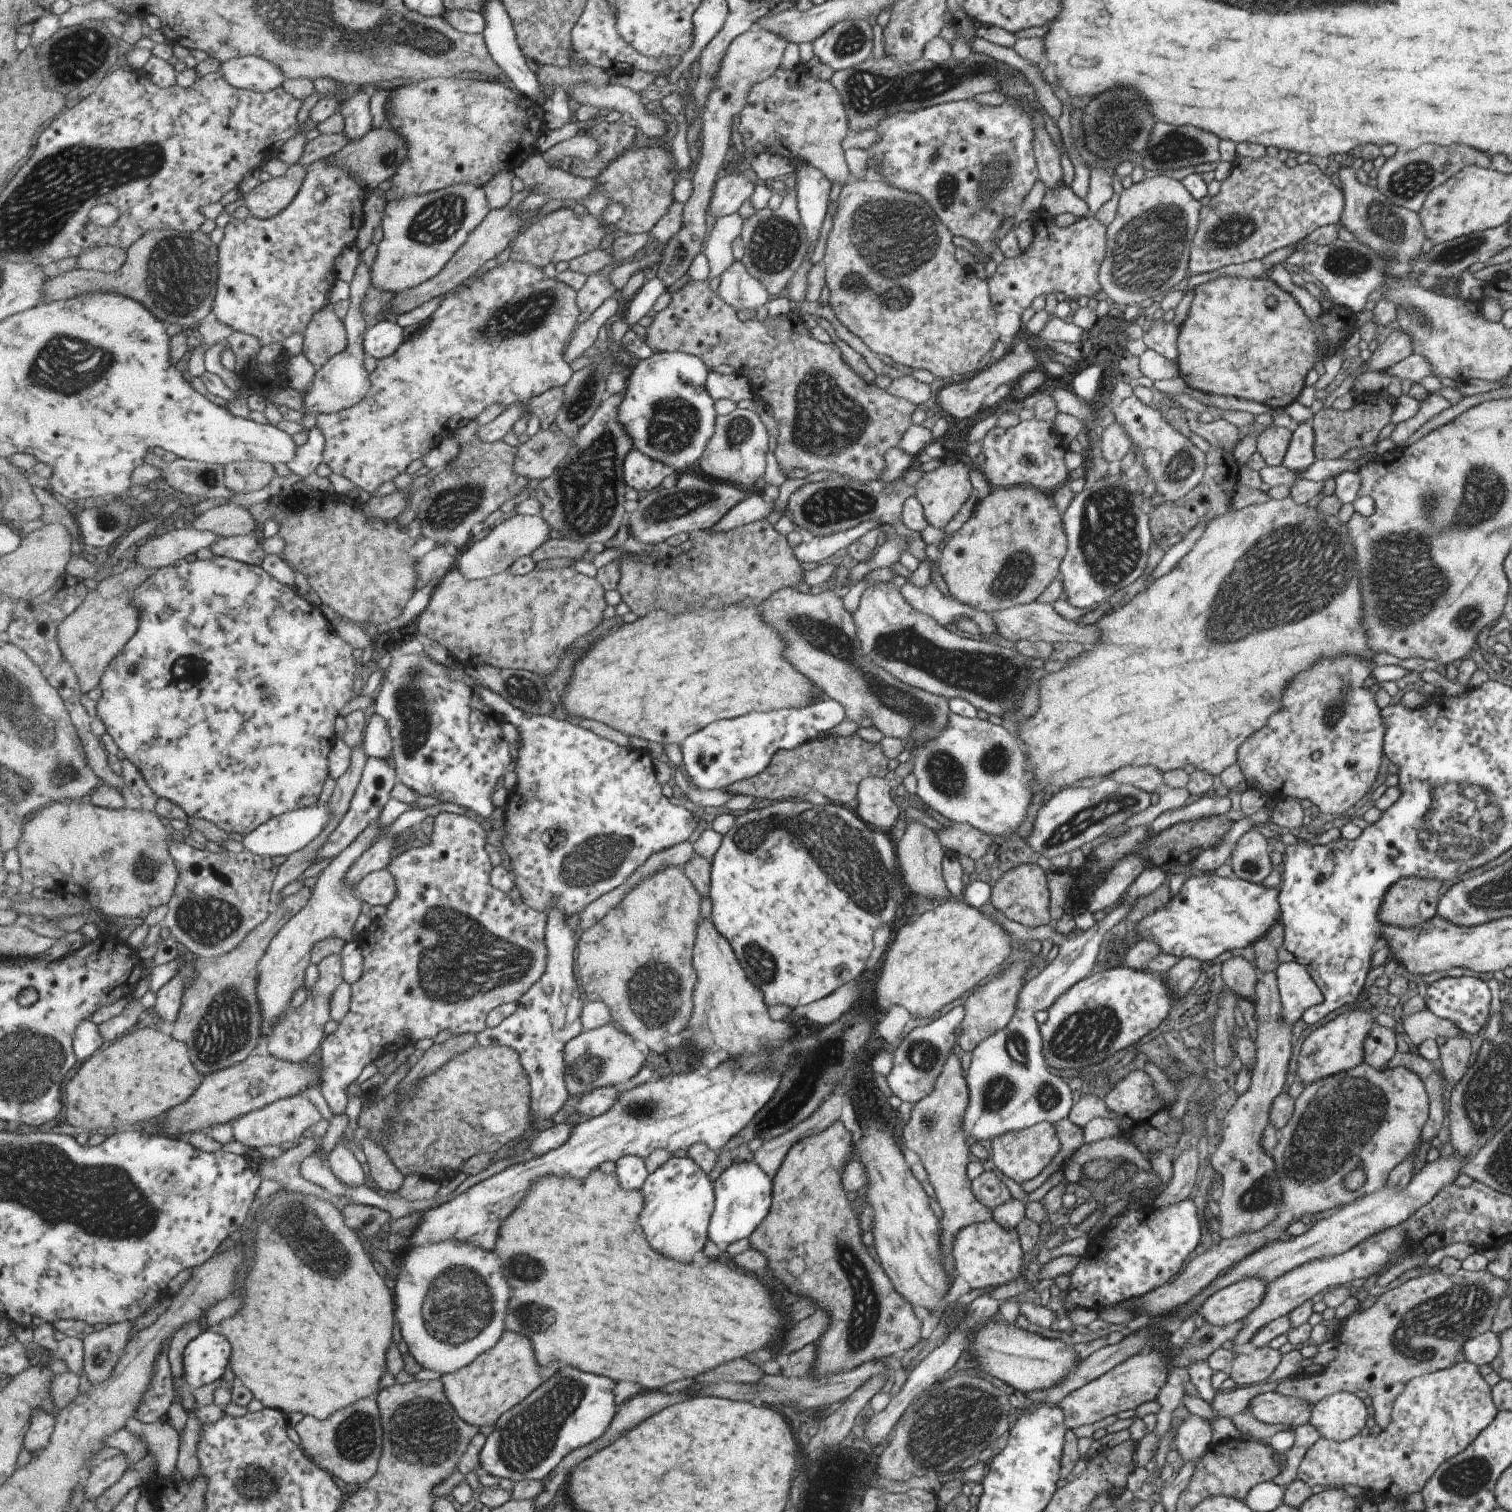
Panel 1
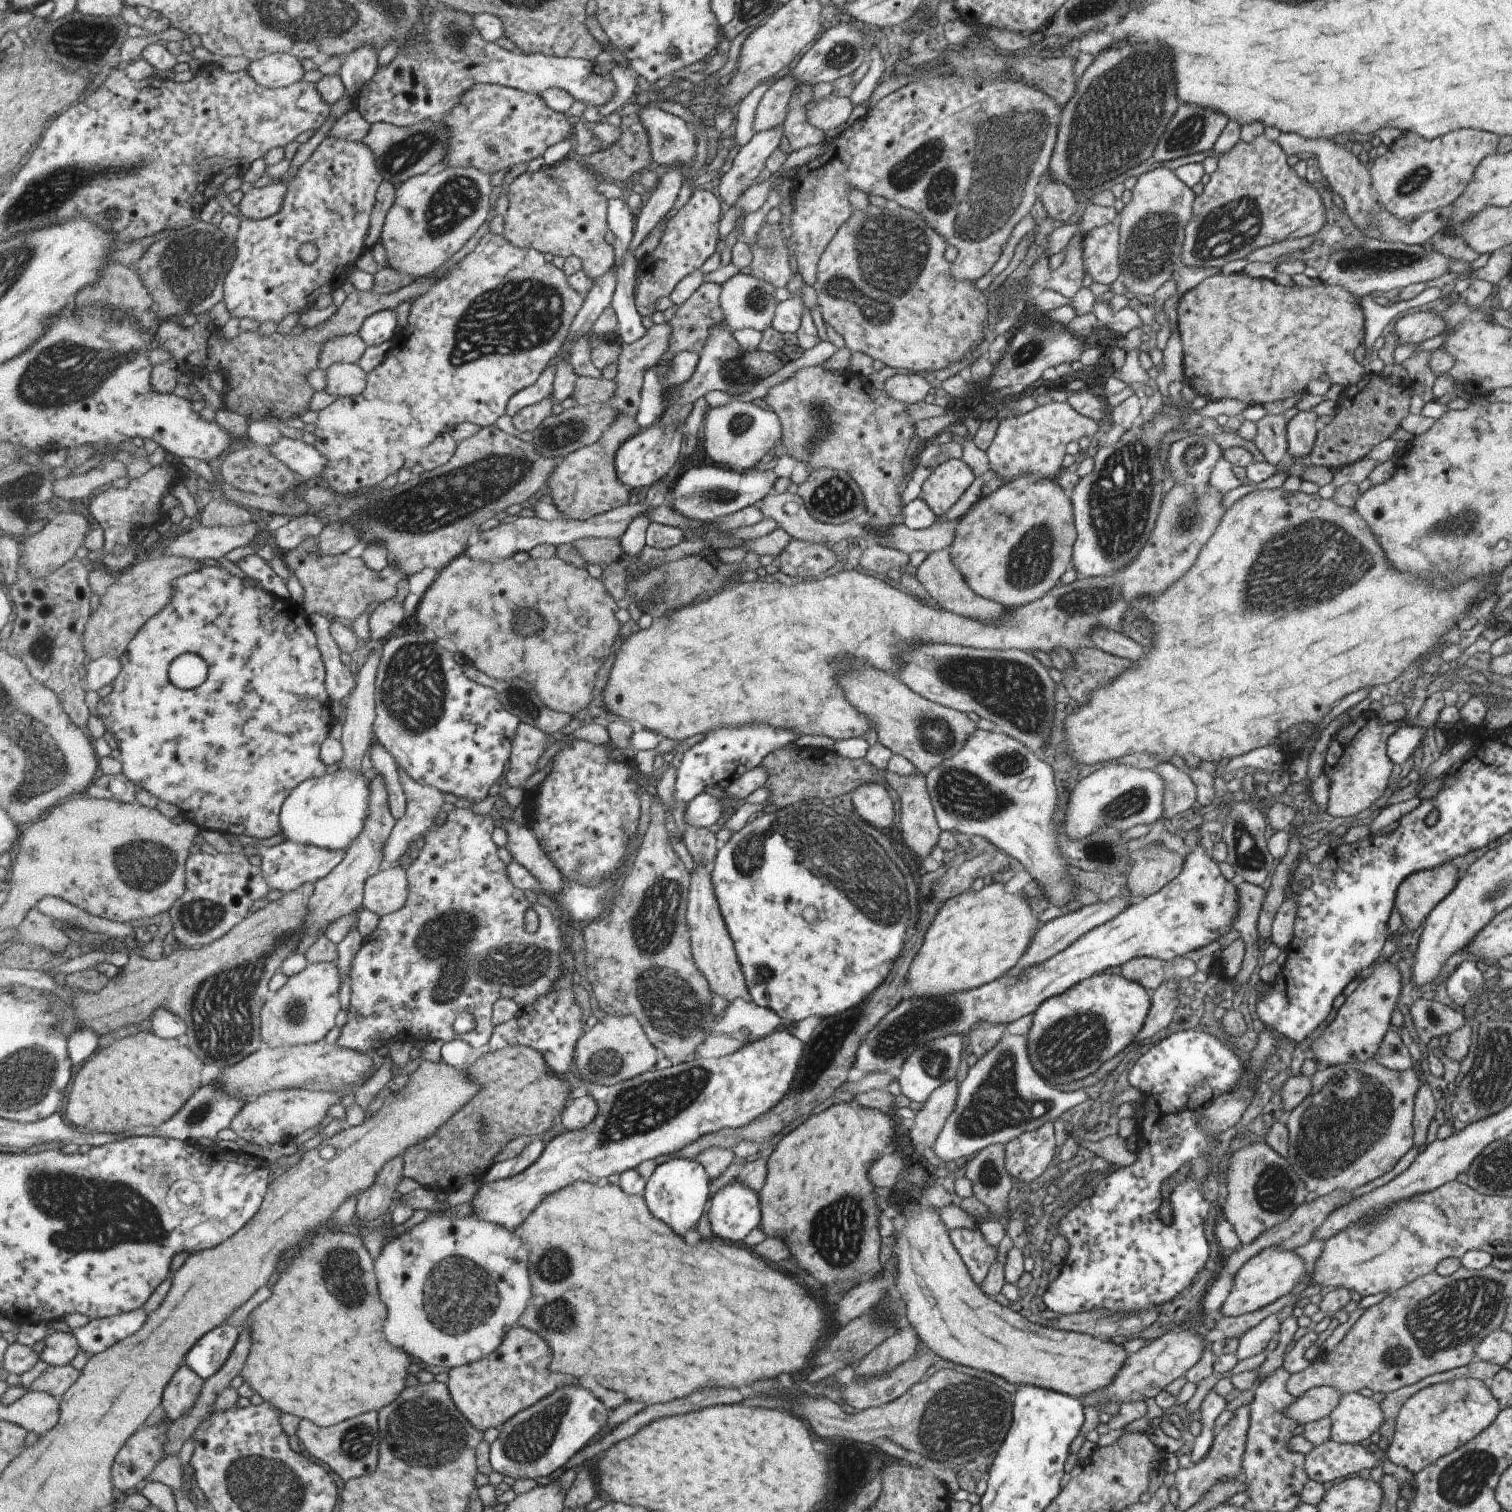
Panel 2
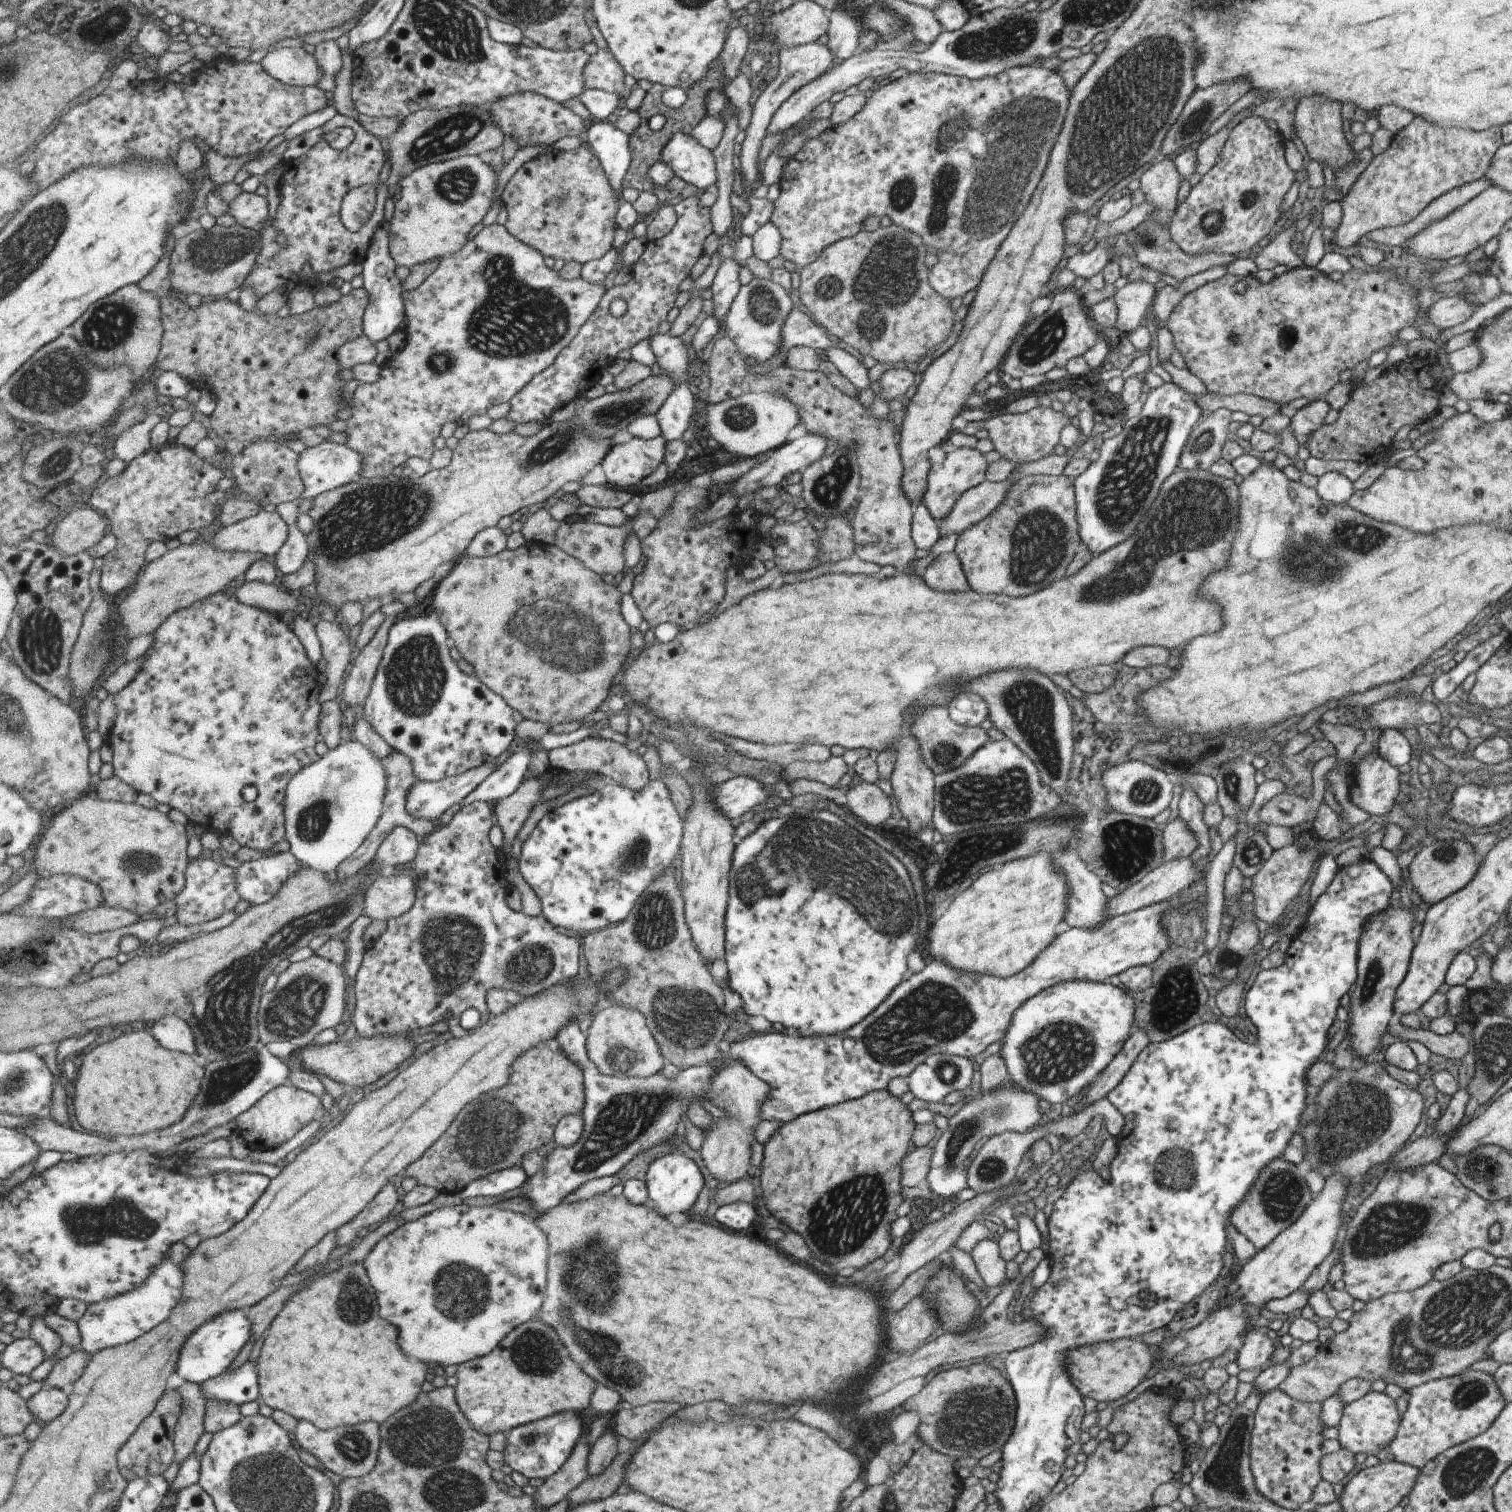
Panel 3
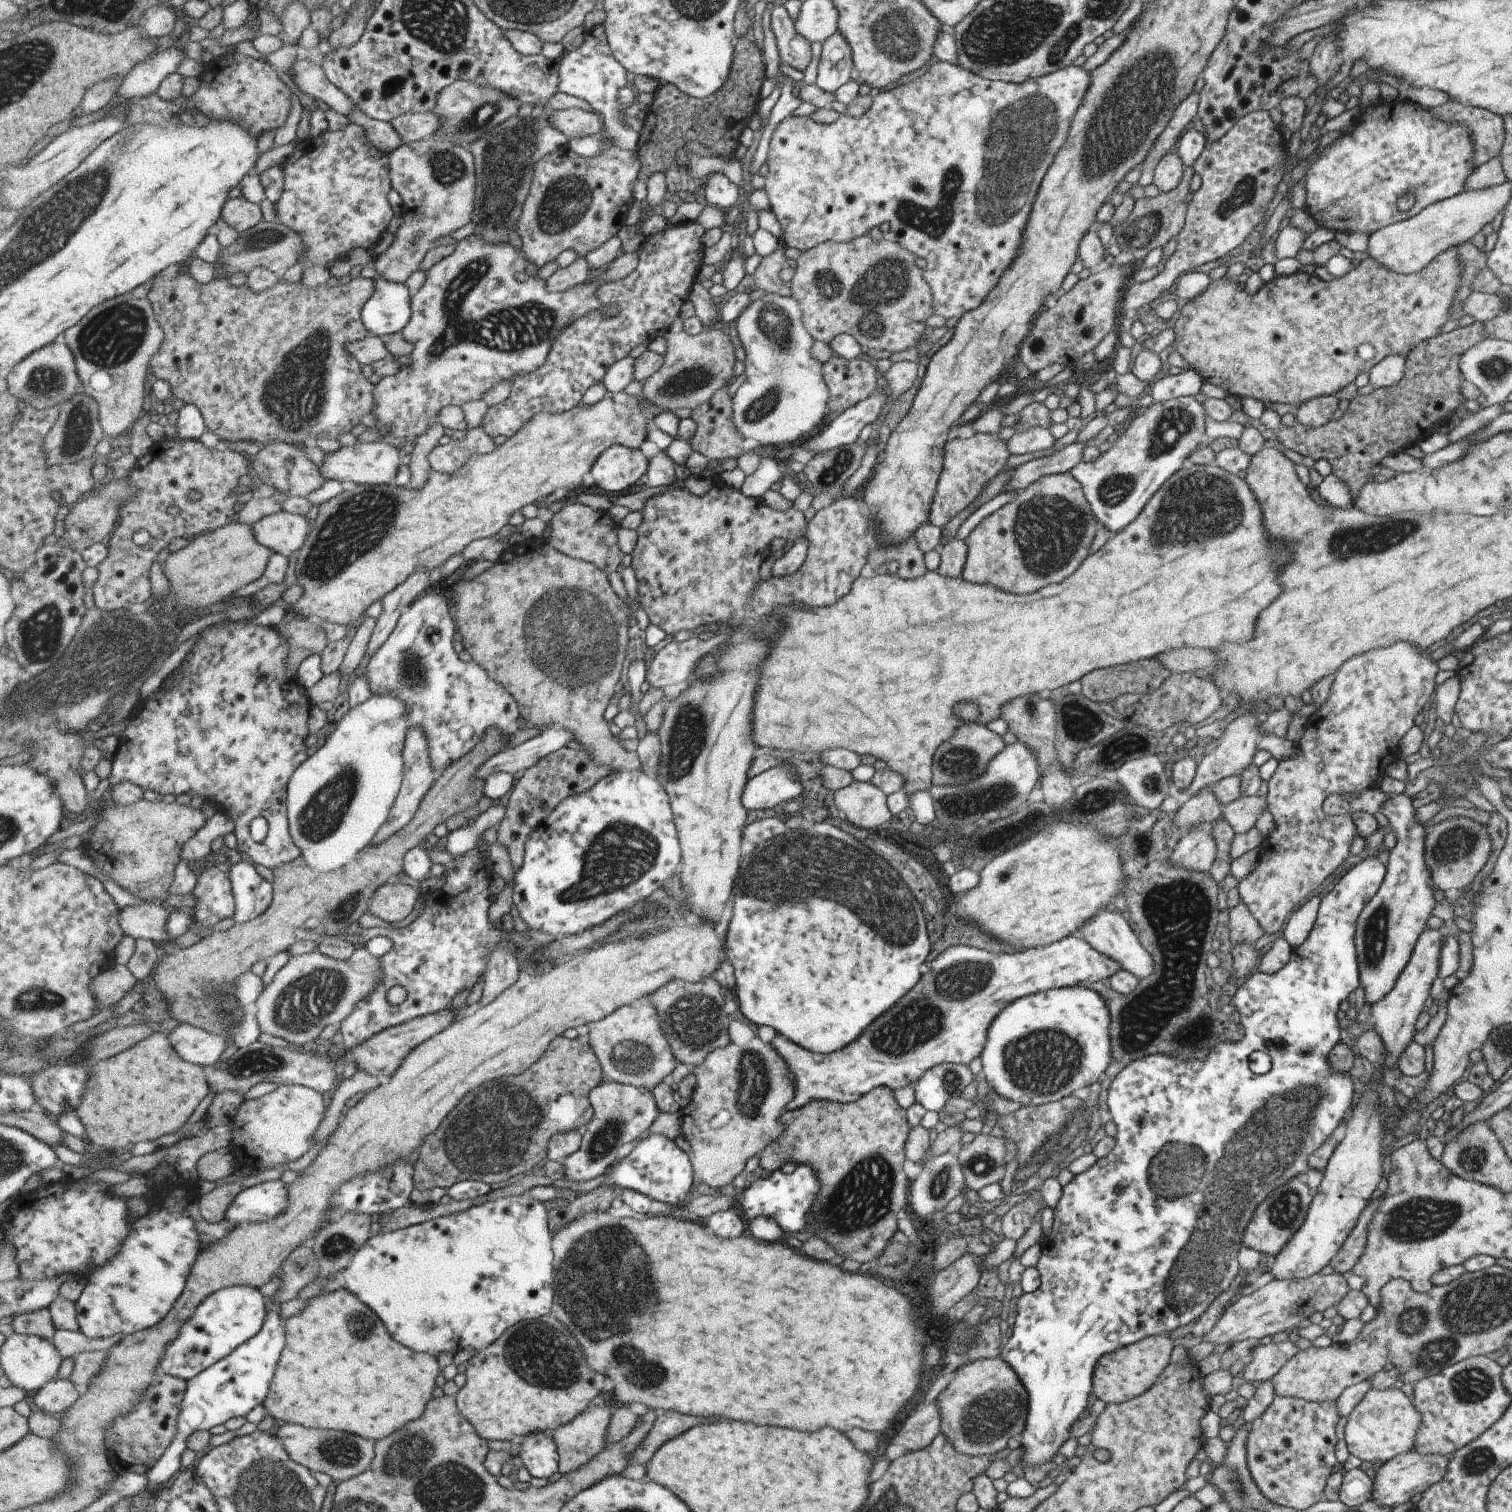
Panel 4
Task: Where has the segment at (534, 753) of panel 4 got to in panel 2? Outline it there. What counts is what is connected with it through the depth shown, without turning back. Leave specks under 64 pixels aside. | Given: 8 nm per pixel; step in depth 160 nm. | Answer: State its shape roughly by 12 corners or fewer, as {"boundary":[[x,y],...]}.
{"boundary":[[398,767],[408,798],[406,813],[385,843],[383,864],[435,824],[443,791],[413,780]]}

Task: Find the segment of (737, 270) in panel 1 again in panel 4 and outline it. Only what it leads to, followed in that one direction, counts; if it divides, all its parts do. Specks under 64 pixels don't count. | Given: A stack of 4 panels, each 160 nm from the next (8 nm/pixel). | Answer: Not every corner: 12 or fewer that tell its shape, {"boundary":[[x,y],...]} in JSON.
{"boundary":[[756,291],[735,318],[731,420],[760,446],[815,432],[828,388],[798,302]]}

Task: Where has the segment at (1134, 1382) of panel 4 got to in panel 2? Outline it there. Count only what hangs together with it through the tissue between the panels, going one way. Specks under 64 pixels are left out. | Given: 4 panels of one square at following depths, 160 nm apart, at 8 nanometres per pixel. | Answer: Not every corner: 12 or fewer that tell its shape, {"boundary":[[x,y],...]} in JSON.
{"boundary":[[897,1195],[893,1286],[929,1353],[1076,1399],[1129,1353],[985,1296]]}

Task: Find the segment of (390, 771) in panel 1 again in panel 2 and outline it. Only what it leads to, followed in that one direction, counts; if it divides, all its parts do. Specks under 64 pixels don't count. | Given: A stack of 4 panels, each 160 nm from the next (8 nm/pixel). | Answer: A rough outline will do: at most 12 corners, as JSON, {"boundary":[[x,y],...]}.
{"boundary":[[287,841],[263,850],[266,883],[287,894],[316,883],[347,849]]}

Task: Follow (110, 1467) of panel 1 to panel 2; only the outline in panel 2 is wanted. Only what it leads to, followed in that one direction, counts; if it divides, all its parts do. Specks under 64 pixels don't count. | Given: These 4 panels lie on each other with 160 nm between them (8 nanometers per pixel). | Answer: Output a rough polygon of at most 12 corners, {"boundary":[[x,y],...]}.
{"boundary":[[145,1427],[117,1454],[115,1488],[131,1490],[165,1458],[166,1430]]}

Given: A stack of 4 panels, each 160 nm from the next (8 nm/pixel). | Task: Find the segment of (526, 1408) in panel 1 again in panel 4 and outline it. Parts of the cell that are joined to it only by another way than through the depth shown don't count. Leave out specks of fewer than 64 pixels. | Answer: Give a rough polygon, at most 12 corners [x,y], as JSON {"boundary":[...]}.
{"boundary":[[551,1431],[523,1438],[518,1456],[531,1476],[560,1472]]}

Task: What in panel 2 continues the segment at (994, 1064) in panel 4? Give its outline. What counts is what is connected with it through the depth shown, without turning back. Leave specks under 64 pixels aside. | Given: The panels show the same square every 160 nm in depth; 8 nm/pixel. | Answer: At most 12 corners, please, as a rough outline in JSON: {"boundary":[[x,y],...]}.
{"boundary":[[1105,972],[1032,1012],[1029,1062],[1081,1080],[1136,1038],[1150,1007]]}

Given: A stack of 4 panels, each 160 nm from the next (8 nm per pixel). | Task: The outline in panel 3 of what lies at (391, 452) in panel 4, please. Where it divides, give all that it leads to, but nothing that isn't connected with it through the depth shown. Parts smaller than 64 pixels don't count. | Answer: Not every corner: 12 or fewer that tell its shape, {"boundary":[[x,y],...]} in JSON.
{"boundary":[[323,441],[299,453],[302,498],[355,482],[364,459]]}

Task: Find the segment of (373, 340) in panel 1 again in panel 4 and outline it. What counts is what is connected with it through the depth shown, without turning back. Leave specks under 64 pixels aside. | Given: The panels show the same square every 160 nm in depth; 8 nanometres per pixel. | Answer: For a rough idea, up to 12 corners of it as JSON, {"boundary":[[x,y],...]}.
{"boundary":[[379,275],[362,316],[380,337],[412,319],[404,283]]}

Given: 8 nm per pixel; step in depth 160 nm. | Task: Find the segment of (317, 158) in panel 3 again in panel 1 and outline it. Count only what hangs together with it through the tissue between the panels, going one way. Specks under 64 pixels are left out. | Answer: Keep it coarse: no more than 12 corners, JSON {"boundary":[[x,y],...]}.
{"boundary":[[327,158],[232,217],[212,317],[261,346],[331,302],[367,191]]}

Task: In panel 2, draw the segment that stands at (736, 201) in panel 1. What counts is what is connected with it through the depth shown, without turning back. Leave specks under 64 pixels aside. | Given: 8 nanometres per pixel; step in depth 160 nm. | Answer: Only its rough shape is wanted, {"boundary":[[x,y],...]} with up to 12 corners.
{"boundary":[[781,124],[739,147],[715,194],[730,207],[780,145]]}

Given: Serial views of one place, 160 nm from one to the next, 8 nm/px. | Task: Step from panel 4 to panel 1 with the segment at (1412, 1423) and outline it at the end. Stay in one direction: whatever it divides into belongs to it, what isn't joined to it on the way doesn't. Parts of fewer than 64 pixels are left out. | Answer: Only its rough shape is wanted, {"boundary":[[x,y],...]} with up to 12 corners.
{"boundary":[[1345,1391],[1312,1404],[1308,1422],[1344,1441],[1365,1426],[1367,1407]]}

